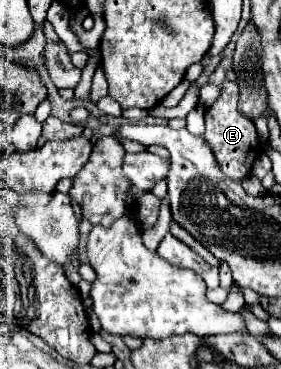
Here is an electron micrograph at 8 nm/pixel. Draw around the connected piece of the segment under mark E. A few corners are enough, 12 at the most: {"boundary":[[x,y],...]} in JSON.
{"boundary":[[225,80],[205,112],[219,170],[241,182],[259,158],[253,122],[237,110],[239,86]]}

